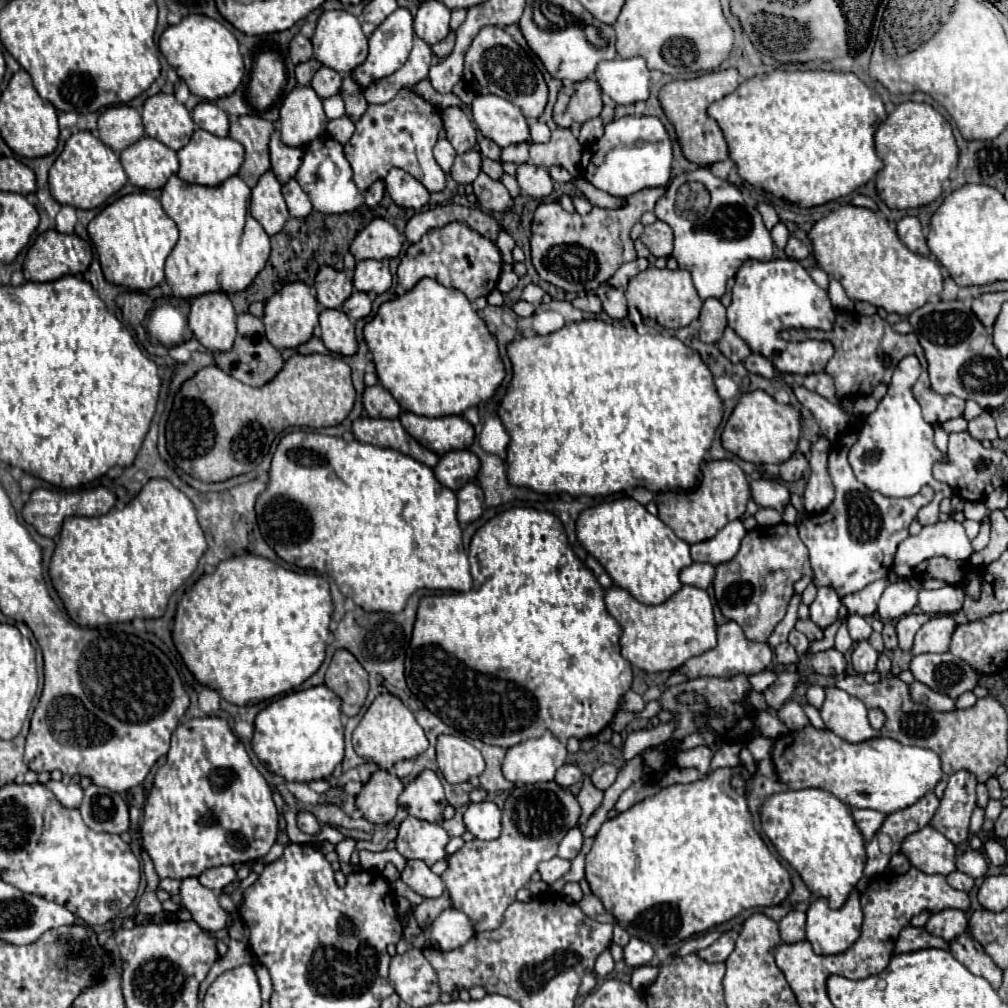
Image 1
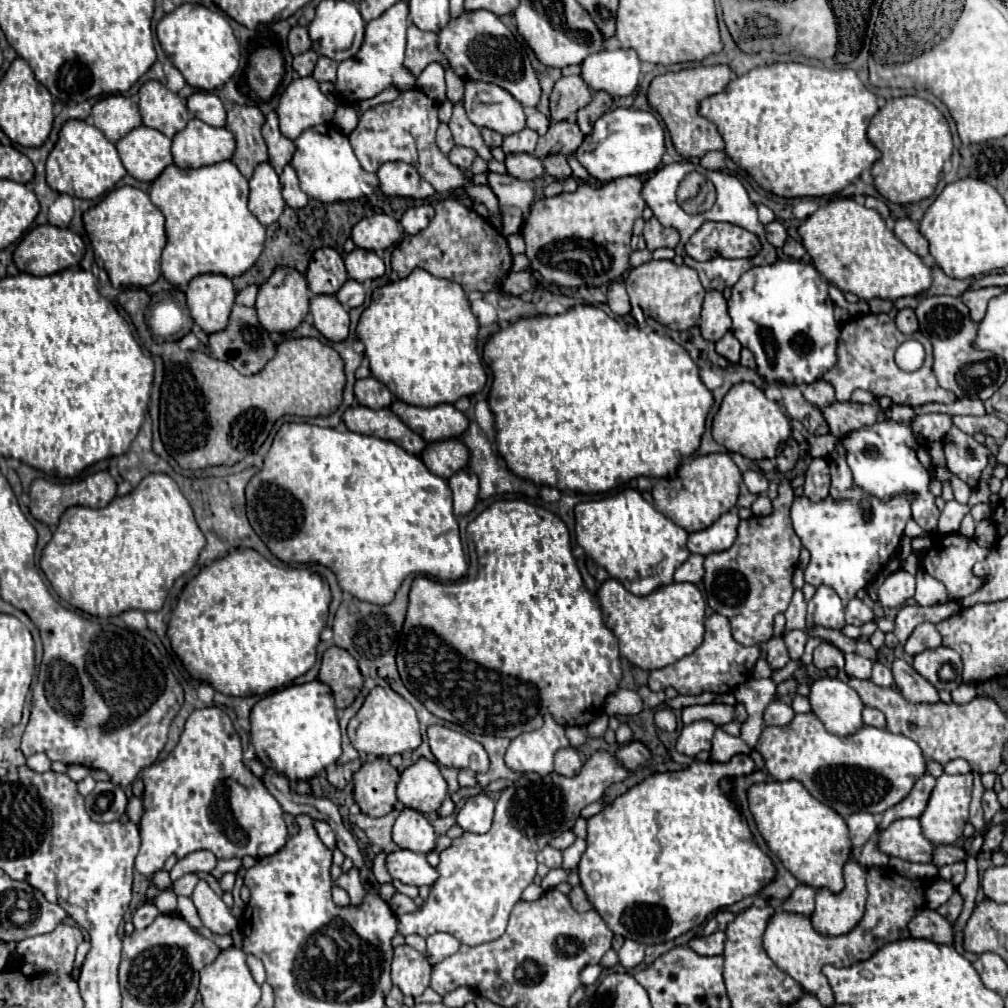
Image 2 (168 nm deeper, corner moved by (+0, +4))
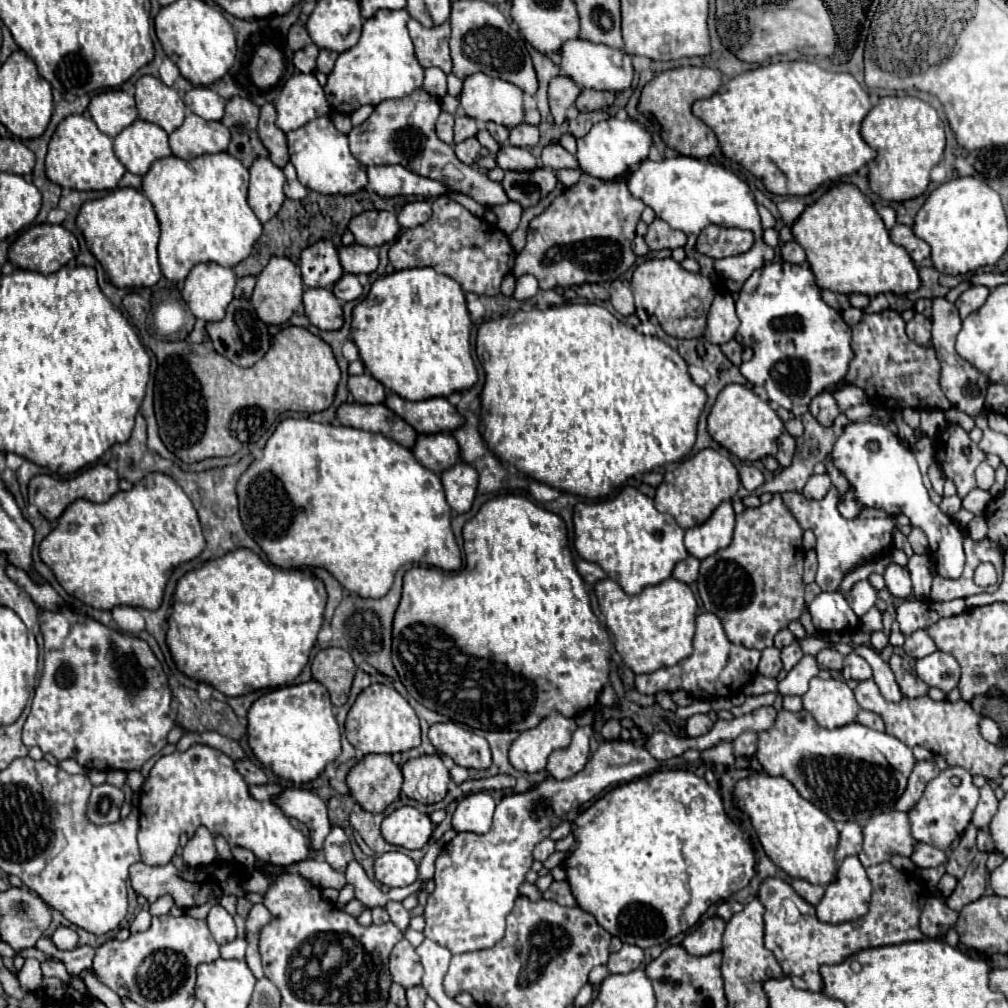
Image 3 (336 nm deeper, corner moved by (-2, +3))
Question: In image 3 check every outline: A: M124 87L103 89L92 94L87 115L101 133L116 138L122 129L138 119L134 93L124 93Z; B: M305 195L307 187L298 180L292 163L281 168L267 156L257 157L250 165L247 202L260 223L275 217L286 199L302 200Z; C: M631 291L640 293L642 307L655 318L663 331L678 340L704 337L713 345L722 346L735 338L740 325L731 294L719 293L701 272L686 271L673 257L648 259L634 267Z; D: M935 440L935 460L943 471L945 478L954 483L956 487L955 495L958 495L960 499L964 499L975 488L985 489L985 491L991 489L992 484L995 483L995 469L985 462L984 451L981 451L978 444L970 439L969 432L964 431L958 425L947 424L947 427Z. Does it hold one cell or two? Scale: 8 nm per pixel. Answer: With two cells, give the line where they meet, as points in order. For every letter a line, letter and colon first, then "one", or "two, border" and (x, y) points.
A: one
B: two, border (283, 168), (285, 180), (282, 190), (287, 198)
C: two, border (717, 292), (709, 306), (703, 336)
D: two, border (984, 461), (974, 472), (977, 487)

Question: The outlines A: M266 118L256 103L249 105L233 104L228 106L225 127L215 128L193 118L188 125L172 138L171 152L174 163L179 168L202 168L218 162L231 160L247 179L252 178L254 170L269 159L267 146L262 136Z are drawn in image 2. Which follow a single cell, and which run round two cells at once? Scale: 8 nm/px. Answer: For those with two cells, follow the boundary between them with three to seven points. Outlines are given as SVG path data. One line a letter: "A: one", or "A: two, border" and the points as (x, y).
A: two, border (224, 127), (232, 134), (235, 141), (235, 149), (231, 159)

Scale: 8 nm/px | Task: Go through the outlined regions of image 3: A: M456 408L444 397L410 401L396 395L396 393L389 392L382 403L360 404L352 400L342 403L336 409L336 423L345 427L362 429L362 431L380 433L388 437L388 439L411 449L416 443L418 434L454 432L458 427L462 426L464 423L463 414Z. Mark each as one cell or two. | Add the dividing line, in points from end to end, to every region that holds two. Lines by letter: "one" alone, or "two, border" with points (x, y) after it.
A: two, border (382, 402), (401, 418), (419, 433)

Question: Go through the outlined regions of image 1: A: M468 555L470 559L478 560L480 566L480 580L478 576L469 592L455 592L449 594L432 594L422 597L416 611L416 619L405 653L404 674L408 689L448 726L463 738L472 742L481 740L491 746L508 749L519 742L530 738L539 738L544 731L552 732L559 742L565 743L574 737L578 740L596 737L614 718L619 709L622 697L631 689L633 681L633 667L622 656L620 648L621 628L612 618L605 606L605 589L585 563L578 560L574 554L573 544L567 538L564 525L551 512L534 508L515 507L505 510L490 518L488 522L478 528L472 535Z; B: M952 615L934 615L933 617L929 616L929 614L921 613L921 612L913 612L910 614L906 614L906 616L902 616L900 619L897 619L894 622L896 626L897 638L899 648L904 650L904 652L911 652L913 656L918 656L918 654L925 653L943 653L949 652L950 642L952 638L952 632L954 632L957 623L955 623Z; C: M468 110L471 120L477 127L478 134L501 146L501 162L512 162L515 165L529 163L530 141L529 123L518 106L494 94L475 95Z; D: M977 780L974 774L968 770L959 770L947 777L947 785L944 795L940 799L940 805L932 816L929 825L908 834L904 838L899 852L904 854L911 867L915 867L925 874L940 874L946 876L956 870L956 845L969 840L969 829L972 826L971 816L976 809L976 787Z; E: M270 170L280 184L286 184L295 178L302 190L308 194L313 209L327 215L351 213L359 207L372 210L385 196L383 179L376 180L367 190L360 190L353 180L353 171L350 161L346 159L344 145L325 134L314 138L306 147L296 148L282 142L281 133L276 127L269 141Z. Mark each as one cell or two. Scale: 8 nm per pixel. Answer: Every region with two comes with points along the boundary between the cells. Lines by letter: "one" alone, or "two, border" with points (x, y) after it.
A: one
B: two, border (931, 617), (915, 632), (911, 651)
C: two, border (529, 140), (512, 143), (502, 148)
D: two, border (929, 825), (943, 833), (955, 845)
E: two, border (303, 148), (301, 163), (295, 171), (294, 177)

